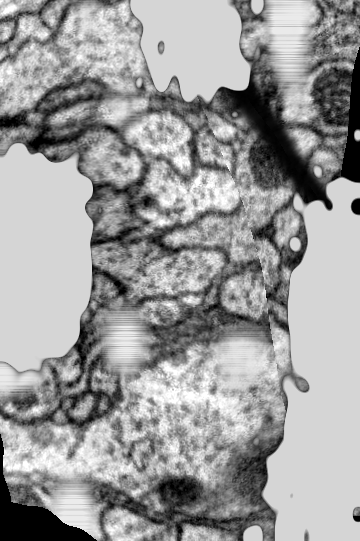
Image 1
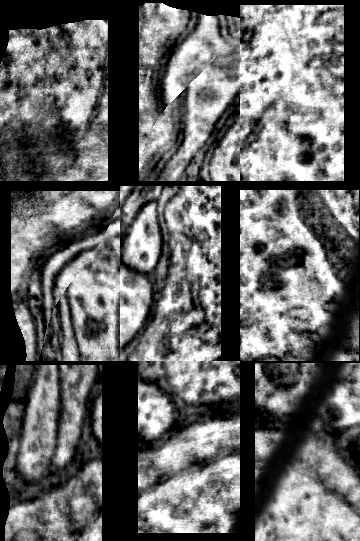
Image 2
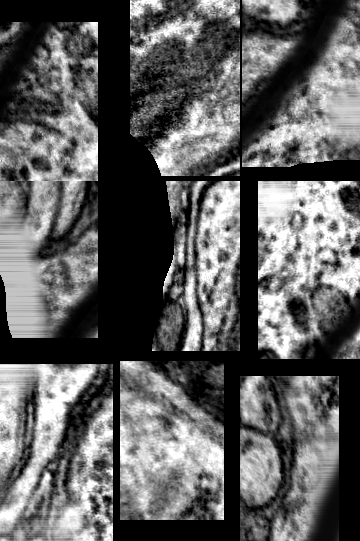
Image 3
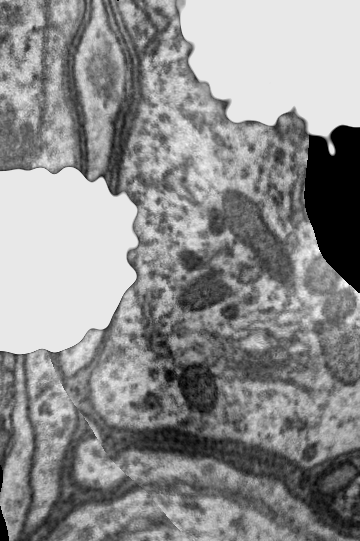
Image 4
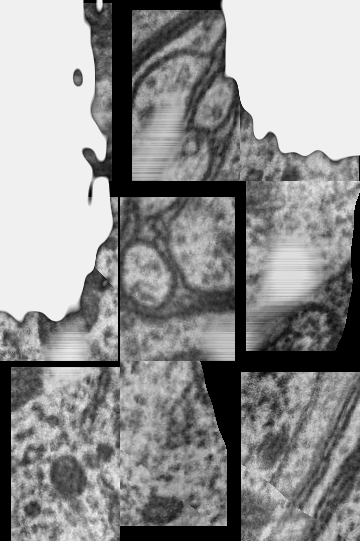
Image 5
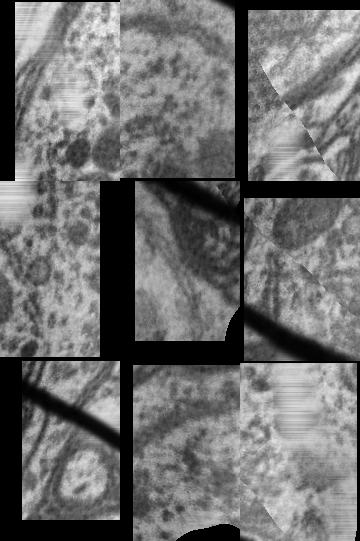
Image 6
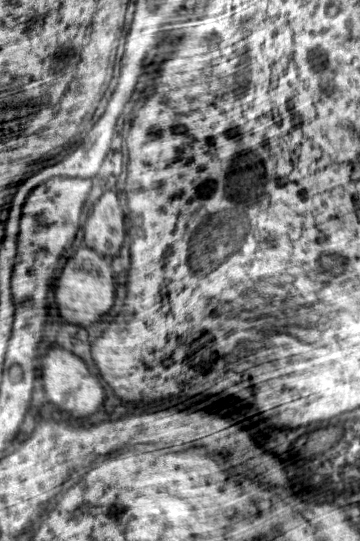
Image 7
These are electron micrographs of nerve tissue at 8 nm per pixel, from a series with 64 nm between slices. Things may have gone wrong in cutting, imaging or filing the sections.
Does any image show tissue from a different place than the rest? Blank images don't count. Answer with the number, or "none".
1

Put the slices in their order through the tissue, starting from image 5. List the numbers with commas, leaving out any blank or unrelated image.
5, 7, 6, 3, 4, 2

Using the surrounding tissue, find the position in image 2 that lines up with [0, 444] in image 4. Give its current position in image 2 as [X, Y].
[25, 370]

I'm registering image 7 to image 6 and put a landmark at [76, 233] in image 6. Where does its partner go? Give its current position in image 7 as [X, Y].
[323, 81]

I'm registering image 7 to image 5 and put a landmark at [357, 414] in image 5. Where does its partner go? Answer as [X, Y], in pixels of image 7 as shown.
[144, 12]

